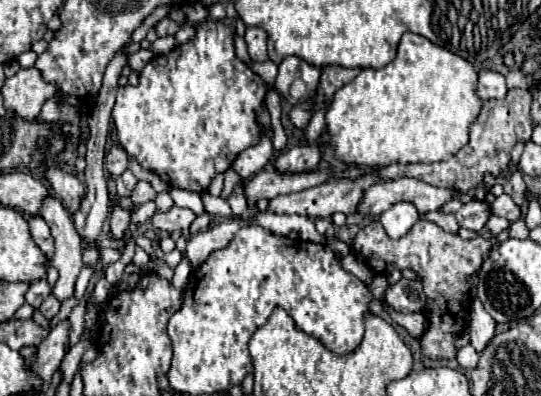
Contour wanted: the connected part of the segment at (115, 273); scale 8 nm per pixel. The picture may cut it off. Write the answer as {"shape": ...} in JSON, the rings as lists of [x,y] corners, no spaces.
{"shape":[[[128,240],[126,252],[120,256],[120,260],[108,266],[108,270],[106,270],[106,278],[108,278],[108,282],[112,282],[112,284],[114,284],[114,282],[118,282],[118,280],[120,280],[120,276],[122,276],[122,272],[124,272],[124,268],[126,268],[126,264],[128,264],[128,262],[130,262],[130,258],[134,256],[134,246],[136,246],[136,242],[134,242],[134,240]]]}

